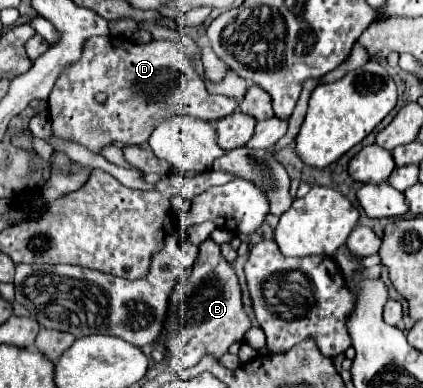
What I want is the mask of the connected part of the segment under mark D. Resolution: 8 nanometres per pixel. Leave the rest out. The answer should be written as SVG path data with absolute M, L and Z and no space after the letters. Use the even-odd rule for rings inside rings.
M114 35L90 37L84 43L82 59L62 71L48 97L54 137L80 143L92 153L100 153L114 141L140 145L148 141L160 123L174 115L218 121L234 113L236 107L236 99L210 95L206 91L204 81L186 57L182 45L168 39L140 45ZM98 93L106 93L104 103L96 101Z

